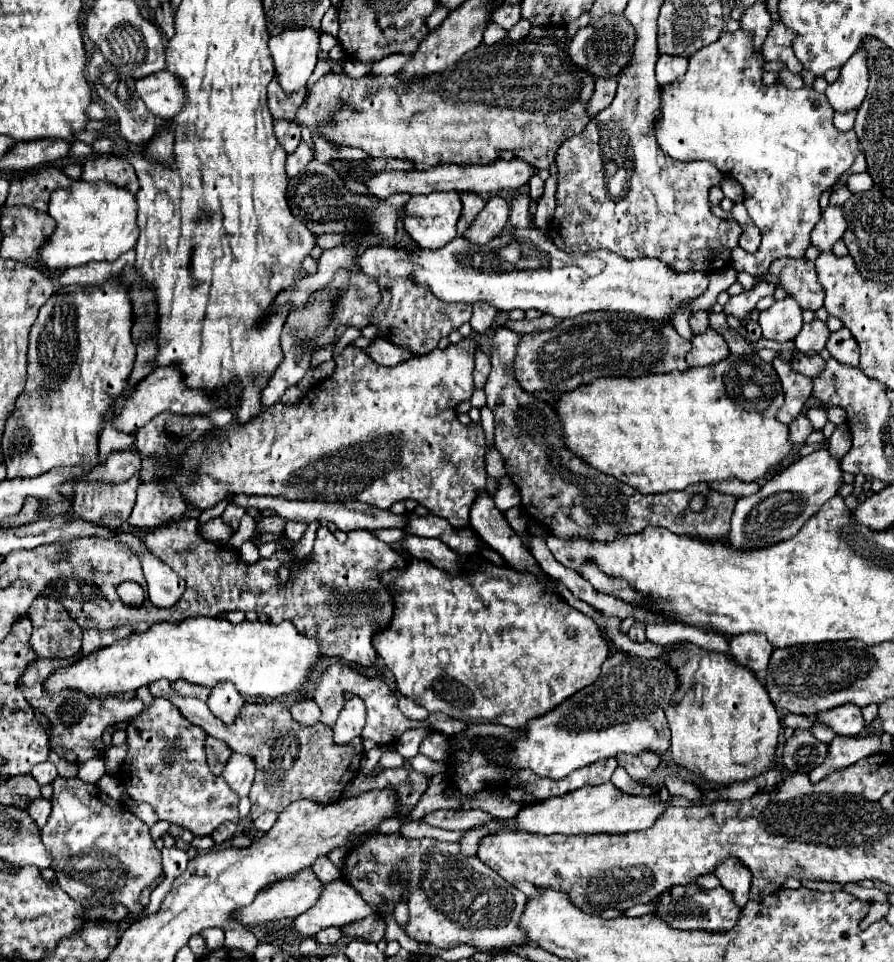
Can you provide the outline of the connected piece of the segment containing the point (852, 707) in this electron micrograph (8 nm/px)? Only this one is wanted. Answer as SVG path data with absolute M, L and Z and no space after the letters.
M843 704L841 708L821 712L821 716L817 716L817 718L841 736L857 736L865 728L865 720L863 720L861 708L857 708L857 704Z

